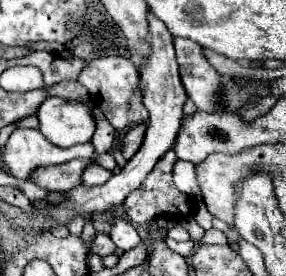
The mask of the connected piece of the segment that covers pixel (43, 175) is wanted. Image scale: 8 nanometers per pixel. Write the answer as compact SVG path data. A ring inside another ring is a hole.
M72 159L60 165L46 165L46 167L34 169L30 173L30 181L50 191L68 191L82 183L82 171L86 169L86 165L88 161L84 159Z

